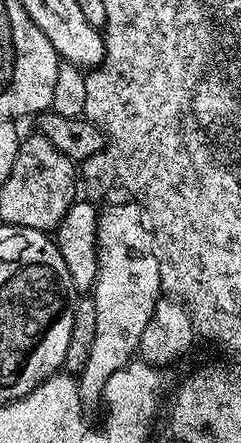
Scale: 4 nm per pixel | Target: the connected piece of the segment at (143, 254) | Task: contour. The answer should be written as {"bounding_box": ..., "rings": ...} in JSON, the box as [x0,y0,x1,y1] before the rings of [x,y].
{"bounding_box":[77,199,163,406],"rings":[[[129,199],[101,205],[97,214],[97,282],[91,298],[96,310],[95,343],[87,365],[79,374],[77,390],[82,406],[102,400],[107,383],[115,371],[134,360],[140,350],[147,319],[163,296],[159,279],[157,247],[140,205]]]}

